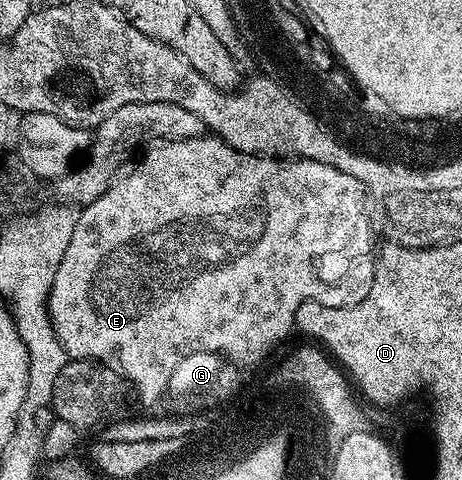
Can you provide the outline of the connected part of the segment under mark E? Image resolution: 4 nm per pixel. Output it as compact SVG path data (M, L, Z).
M216 134L192 136L186 140L158 139L150 143L144 152L145 157L133 169L128 169L129 176L118 175L107 191L95 198L95 202L80 209L75 222L75 234L71 234L71 246L67 246L67 254L63 254L63 262L59 262L59 270L55 270L55 282L51 282L49 290L49 317L66 357L96 360L102 364L106 360L117 360L117 364L125 368L124 379L130 385L141 384L141 388L145 388L145 399L141 404L153 400L153 396L161 392L161 384L165 384L169 368L173 368L173 364L177 364L185 352L197 352L197 348L225 348L225 352L237 352L237 356L245 356L245 352L261 352L269 340L281 344L277 336L281 337L281 332L294 331L293 319L301 303L304 300L316 300L322 295L323 280L321 276L317 277L313 263L328 252L340 253L354 243L356 236L353 235L360 230L365 220L365 204L367 208L365 185L351 178L351 174L335 170L335 166L314 160L255 156L251 152L240 152Z

